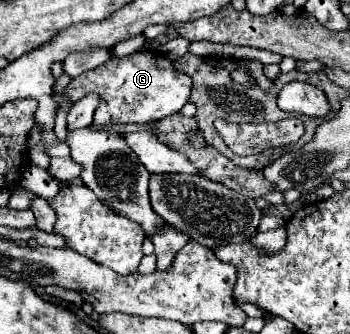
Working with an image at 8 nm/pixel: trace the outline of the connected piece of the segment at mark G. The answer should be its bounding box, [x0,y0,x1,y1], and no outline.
[67,50,191,124]

